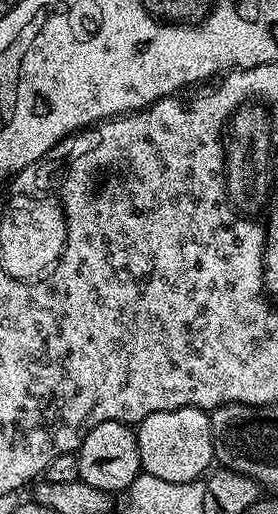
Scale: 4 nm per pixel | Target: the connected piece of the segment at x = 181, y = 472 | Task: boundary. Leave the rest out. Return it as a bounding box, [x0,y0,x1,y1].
[136,408,215,483]

